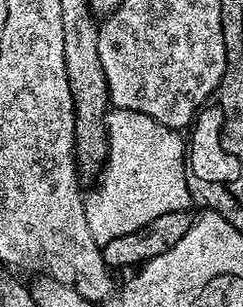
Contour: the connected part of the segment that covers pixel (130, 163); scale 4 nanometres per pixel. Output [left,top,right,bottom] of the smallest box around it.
[85,108,192,246]

